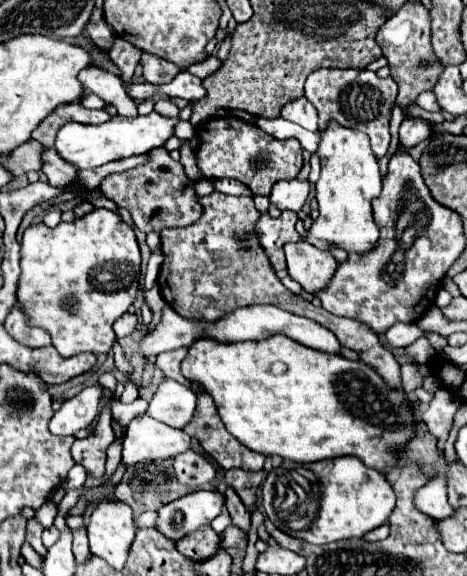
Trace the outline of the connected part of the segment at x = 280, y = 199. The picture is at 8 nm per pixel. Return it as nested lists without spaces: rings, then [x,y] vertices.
[[[300,179],[280,181],[272,187],[270,203],[282,211],[300,211],[302,205],[306,203],[308,191],[310,191],[308,181],[300,181]]]

